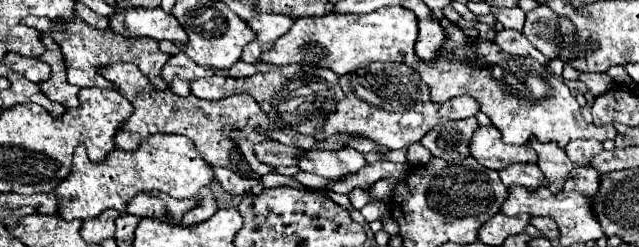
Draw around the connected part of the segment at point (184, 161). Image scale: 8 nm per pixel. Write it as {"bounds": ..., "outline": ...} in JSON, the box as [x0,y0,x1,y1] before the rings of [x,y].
{"bounds":[56,134,214,220],"outline":[[[152,134],[148,140],[142,140],[136,152],[112,150],[108,160],[92,162],[86,156],[86,148],[78,146],[74,152],[72,172],[56,186],[56,198],[60,200],[58,216],[64,220],[86,220],[96,218],[102,210],[114,208],[120,214],[126,214],[126,204],[144,190],[160,190],[172,198],[194,198],[202,186],[208,186],[214,180],[210,164],[198,154],[196,146],[180,134]]]}

